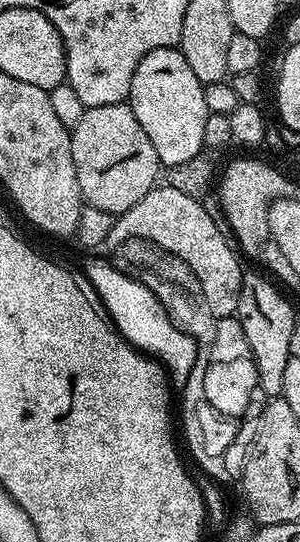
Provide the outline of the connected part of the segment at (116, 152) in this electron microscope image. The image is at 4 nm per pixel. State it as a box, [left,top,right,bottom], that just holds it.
[70,103,163,218]

